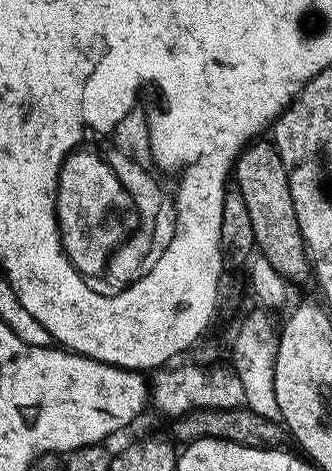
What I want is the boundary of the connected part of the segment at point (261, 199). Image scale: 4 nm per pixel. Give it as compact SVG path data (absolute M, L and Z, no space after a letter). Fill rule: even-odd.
M255 141L246 144L246 147L238 154L238 160L234 162L232 179L233 182L238 182L235 183L236 190L240 193L240 197L244 197L244 205L248 205L248 217L252 221L255 248L272 263L272 268L276 269L287 281L302 279L305 275L311 274L312 268L306 254L306 243L298 232L298 222L286 177L286 167L280 161L280 153L274 148L273 142L262 142Z

